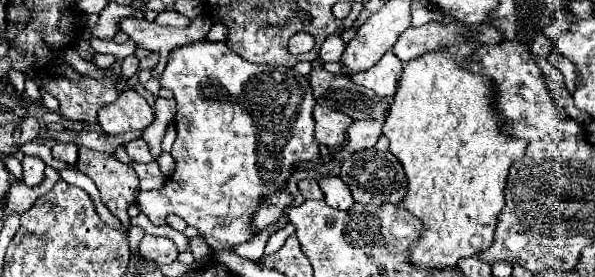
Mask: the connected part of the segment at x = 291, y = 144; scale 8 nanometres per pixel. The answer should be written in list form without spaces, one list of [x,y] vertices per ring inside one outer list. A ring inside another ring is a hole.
[[[200,41],[188,45],[188,49],[172,49],[160,85],[172,89],[176,95],[176,141],[172,145],[176,169],[162,189],[138,193],[140,213],[154,225],[164,225],[166,217],[176,213],[198,229],[212,251],[230,251],[254,235],[252,217],[258,205],[272,193],[284,189],[298,167],[304,163],[322,165],[320,145],[312,133],[312,107],[316,101],[308,79],[294,77],[294,69],[252,65],[236,57],[224,43]]]

